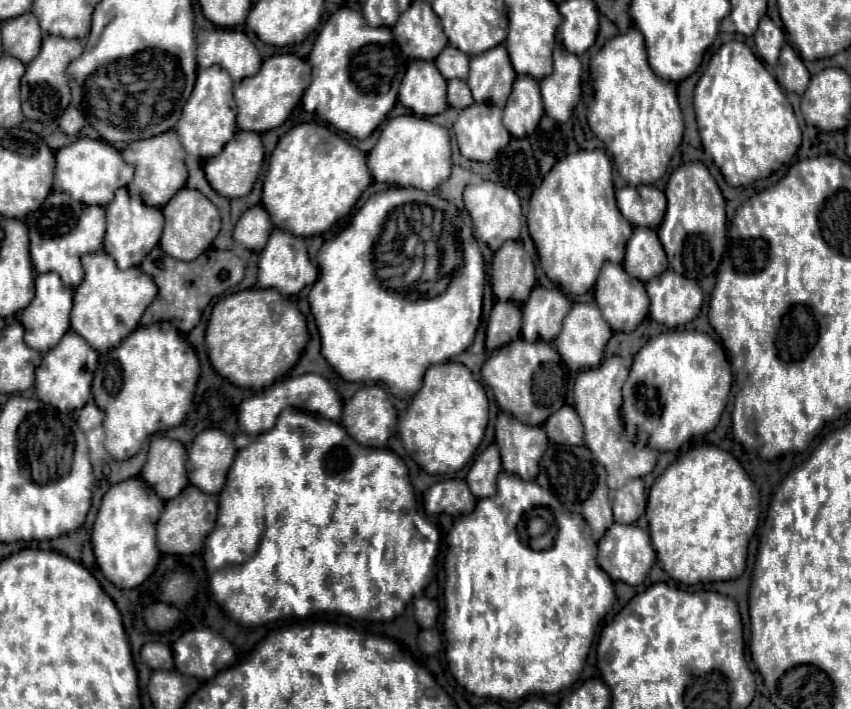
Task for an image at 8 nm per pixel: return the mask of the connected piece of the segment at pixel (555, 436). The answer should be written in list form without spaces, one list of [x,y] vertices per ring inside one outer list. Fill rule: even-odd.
[[[564,404],[554,416],[550,416],[544,426],[548,438],[556,444],[584,444],[584,432],[582,422],[578,420],[578,414],[572,406]]]

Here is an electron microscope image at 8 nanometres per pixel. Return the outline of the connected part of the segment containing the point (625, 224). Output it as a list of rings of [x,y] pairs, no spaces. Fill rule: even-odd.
[[[578,150],[576,154],[570,154],[554,164],[554,168],[544,176],[542,184],[530,196],[528,230],[536,244],[542,270],[552,282],[560,284],[570,294],[586,294],[592,290],[604,262],[622,264],[626,240],[630,238],[634,226],[618,212],[612,184],[612,164],[604,150]]]

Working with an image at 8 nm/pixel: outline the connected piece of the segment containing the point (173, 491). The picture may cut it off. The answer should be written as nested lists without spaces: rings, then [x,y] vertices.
[[[156,436],[150,442],[148,460],[142,468],[142,480],[148,482],[162,500],[172,500],[188,484],[186,448],[178,440]]]

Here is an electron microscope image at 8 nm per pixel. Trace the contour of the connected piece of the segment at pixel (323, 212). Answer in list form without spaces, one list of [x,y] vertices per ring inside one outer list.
[[[306,122],[288,130],[276,144],[264,178],[262,206],[280,230],[302,238],[318,236],[354,208],[370,182],[372,176],[366,168],[366,154],[326,126]]]

